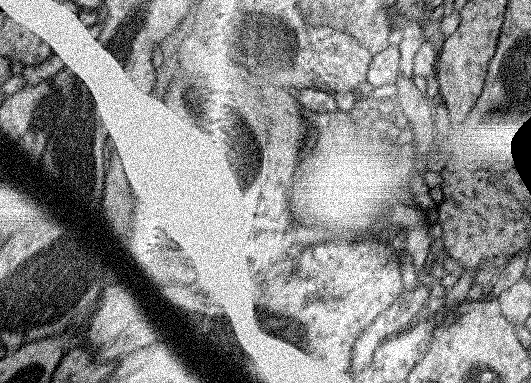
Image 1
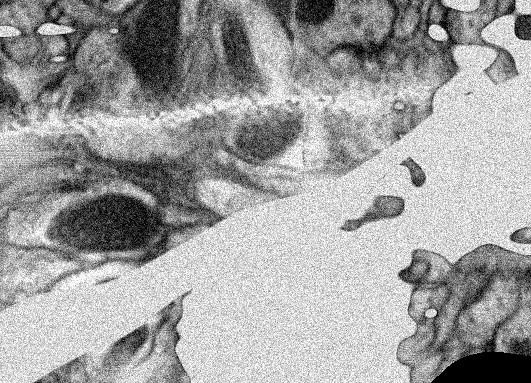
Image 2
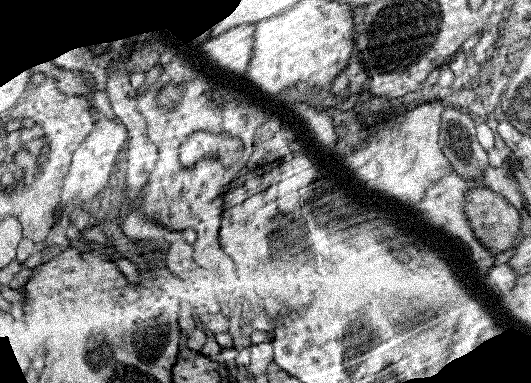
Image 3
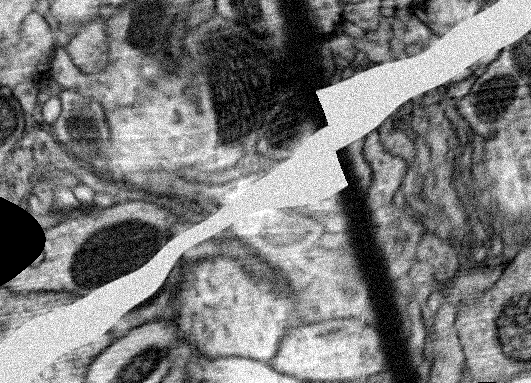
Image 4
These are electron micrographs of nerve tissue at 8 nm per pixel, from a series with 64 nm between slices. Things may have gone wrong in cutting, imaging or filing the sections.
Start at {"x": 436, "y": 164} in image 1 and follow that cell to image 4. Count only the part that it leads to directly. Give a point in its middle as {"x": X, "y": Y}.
{"x": 457, "y": 90}

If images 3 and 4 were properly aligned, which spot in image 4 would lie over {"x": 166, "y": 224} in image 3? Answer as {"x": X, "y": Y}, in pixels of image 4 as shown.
{"x": 417, "y": 216}

